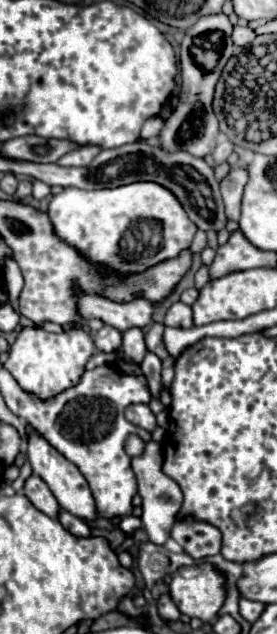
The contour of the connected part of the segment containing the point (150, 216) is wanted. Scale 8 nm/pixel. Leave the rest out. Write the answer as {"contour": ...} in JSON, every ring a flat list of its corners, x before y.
{"contour":[[132,182,120,188,80,190,66,188,52,196,48,204,52,232,72,244,80,256,88,256,92,264,108,268,108,272,144,272,152,264,172,260,190,248,196,224,188,220,182,204,156,182]]}

